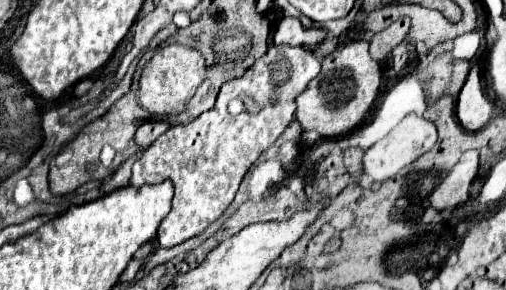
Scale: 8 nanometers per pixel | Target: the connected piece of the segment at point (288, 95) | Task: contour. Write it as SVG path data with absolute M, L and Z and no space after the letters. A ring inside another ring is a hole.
M272 45L268 55L260 57L244 77L222 85L216 105L210 111L186 125L170 127L142 153L140 159L136 159L130 179L134 187L162 183L166 179L172 179L174 183L172 209L158 229L160 247L174 247L202 233L224 213L250 165L290 125L296 111L296 97L318 73L320 61L308 49ZM232 99L240 99L246 109L238 115L230 115L228 103ZM256 103L260 105L260 111L252 113L248 107Z

